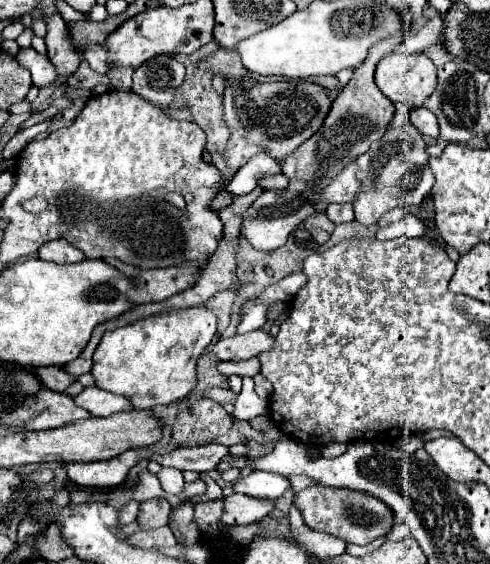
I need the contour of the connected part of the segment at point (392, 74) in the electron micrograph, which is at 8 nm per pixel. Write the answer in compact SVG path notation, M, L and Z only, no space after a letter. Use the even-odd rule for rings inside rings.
M389 54L375 70L377 88L391 102L423 106L437 86L437 68L423 54Z

